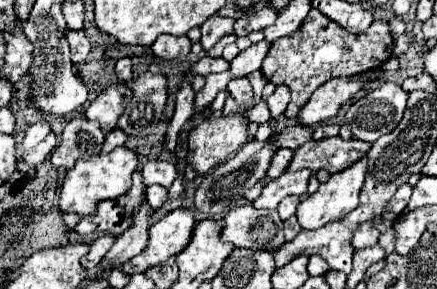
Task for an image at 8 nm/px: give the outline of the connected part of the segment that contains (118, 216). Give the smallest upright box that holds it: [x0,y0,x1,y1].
[76,200,132,236]

